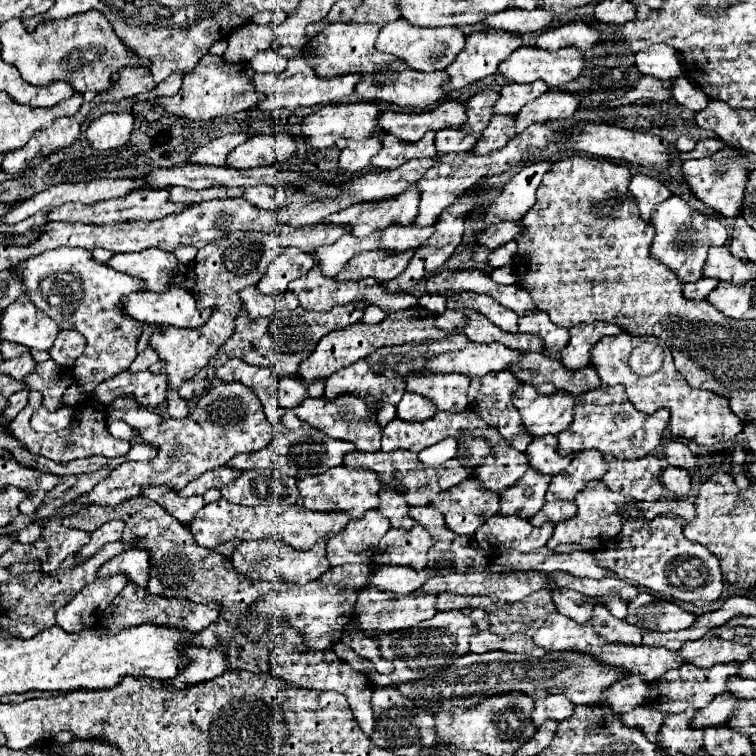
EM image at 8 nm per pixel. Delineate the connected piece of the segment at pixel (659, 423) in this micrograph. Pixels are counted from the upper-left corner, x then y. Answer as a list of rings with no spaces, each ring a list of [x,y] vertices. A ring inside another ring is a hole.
[[[601,386],[597,392],[585,392],[585,396],[577,396],[575,408],[573,408],[573,422],[565,432],[559,436],[557,452],[561,456],[579,454],[583,450],[597,450],[603,456],[613,456],[617,460],[633,460],[643,458],[651,450],[661,444],[663,430],[667,428],[669,412],[665,408],[661,412],[655,412],[653,416],[645,416],[643,412],[637,412],[633,404],[629,404],[625,396],[625,388],[621,386]]]

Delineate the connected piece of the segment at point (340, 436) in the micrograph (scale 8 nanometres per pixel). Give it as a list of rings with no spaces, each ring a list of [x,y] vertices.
[[[345,394],[345,396],[339,396],[335,400],[325,400],[325,398],[323,400],[313,400],[313,398],[309,398],[303,404],[299,404],[293,412],[299,420],[303,420],[309,426],[321,430],[329,438],[353,442],[355,450],[359,450],[359,452],[377,452],[379,446],[381,446],[381,428],[377,428],[375,412],[369,410],[365,400],[361,400],[357,396]]]

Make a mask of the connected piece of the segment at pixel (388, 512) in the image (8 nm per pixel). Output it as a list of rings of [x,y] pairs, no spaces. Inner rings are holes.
[[[389,488],[381,490],[379,512],[391,522],[393,528],[411,530],[415,526],[415,522],[407,514],[407,510],[409,510],[409,506],[405,504],[405,500],[401,500],[401,496],[397,496],[397,492],[389,492]]]

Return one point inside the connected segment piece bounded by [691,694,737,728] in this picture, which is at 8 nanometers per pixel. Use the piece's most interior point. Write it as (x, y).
(715, 712)

